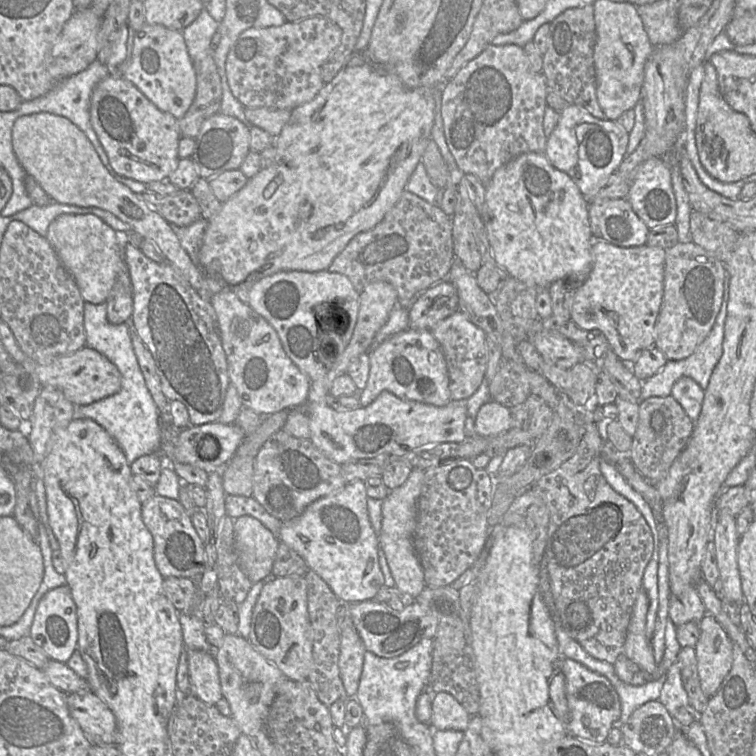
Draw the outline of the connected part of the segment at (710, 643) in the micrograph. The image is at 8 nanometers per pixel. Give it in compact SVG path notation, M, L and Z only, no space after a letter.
M709 613L699 622L700 637L695 646L697 670L702 692L713 696L733 662L733 642Z

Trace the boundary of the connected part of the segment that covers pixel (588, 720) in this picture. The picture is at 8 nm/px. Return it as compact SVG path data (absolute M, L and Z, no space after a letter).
M563 657L561 670L565 678L565 693L569 709L568 733L588 742L605 743L610 729L618 725L621 715L621 703L617 691L605 676L573 659Z

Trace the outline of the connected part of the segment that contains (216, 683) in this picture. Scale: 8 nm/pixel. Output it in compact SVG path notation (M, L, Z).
M186 649L190 694L209 705L216 704L223 696L219 669L214 655L210 652Z

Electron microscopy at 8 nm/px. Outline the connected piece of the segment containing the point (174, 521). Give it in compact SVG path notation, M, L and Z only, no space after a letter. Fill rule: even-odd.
M155 494L142 503L142 519L153 536L155 564L164 578L198 578L206 567L204 544L196 532L191 516L175 499Z

